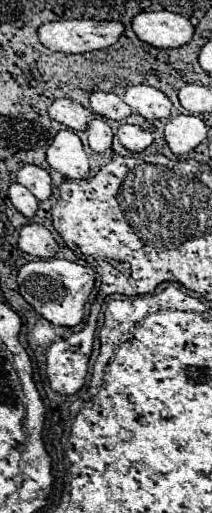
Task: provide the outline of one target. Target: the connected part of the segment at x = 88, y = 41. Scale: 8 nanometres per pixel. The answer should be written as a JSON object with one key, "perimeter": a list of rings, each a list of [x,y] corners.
{"perimeter":[[[59,20],[39,28],[39,38],[49,50],[83,54],[113,46],[125,32],[119,20]]]}

